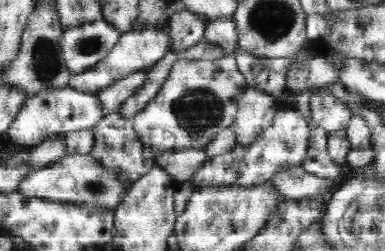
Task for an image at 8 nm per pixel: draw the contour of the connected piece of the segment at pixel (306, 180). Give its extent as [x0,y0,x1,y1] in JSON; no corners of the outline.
[270,165,339,202]

